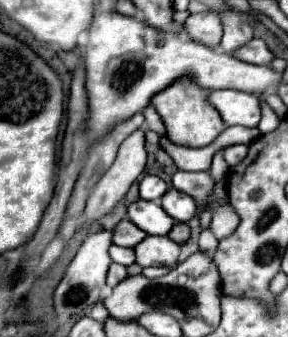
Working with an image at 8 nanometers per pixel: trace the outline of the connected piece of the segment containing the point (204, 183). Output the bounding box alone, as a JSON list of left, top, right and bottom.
[173,170,215,202]

